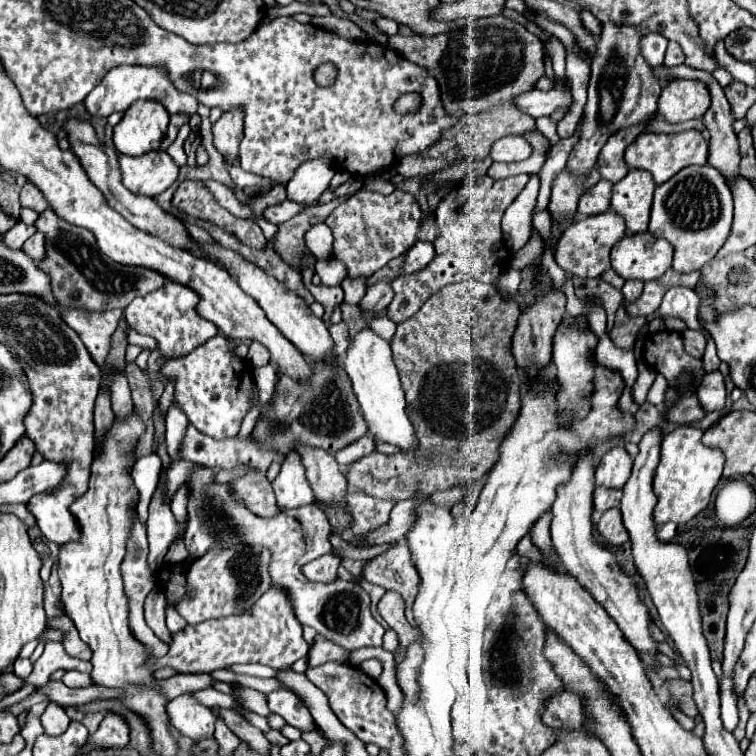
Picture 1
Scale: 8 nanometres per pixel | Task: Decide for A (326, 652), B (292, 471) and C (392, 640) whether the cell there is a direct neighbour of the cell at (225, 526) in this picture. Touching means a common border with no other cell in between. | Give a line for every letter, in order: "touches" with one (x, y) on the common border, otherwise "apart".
A: touches (333, 642)
B: touches (296, 508)
C: touches (382, 637)

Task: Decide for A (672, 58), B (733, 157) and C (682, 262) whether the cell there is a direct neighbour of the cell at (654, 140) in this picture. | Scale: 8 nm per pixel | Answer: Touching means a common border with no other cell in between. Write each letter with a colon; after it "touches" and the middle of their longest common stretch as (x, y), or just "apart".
A: apart
B: touches (708, 146)
C: touches (680, 170)

